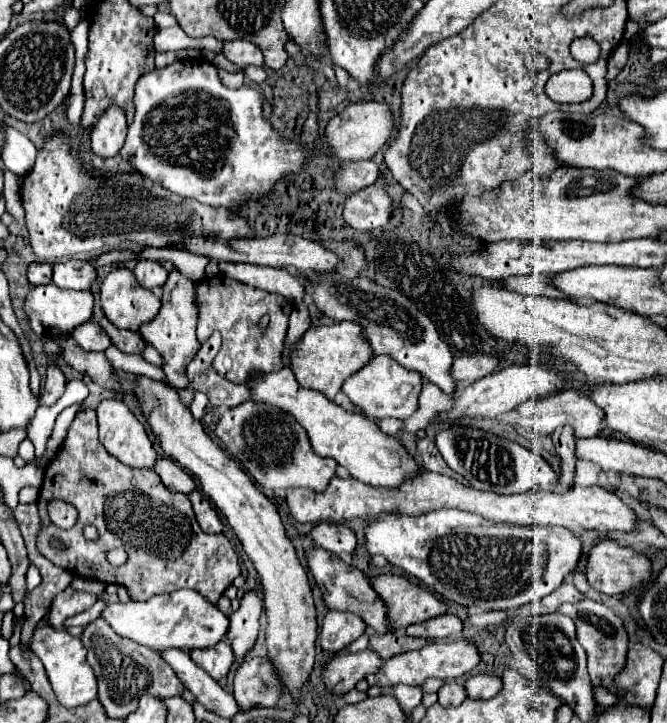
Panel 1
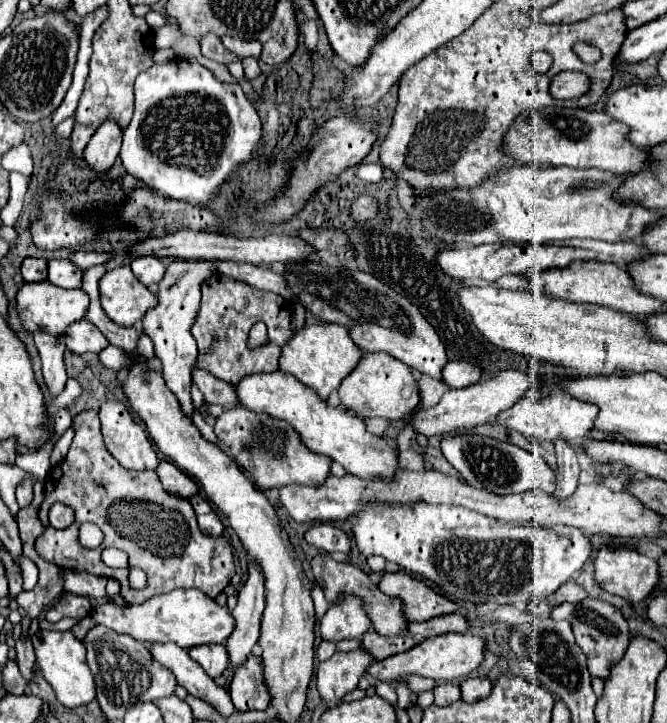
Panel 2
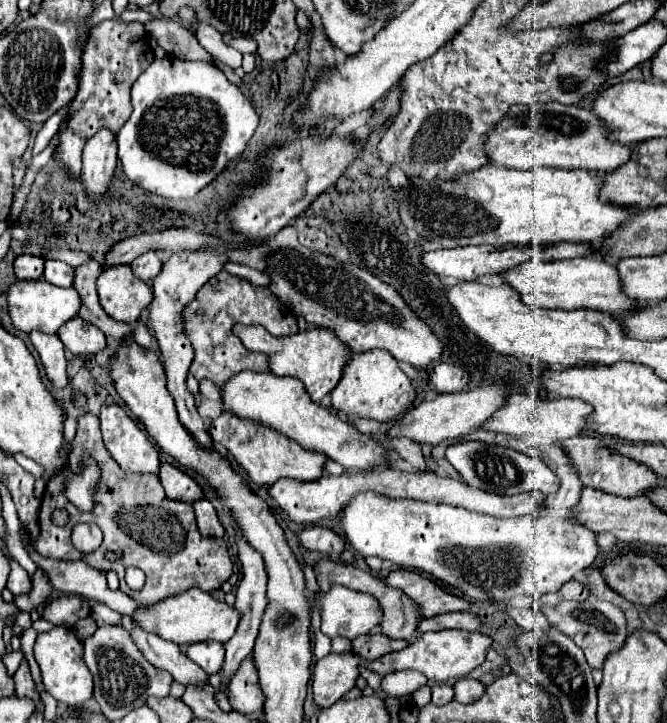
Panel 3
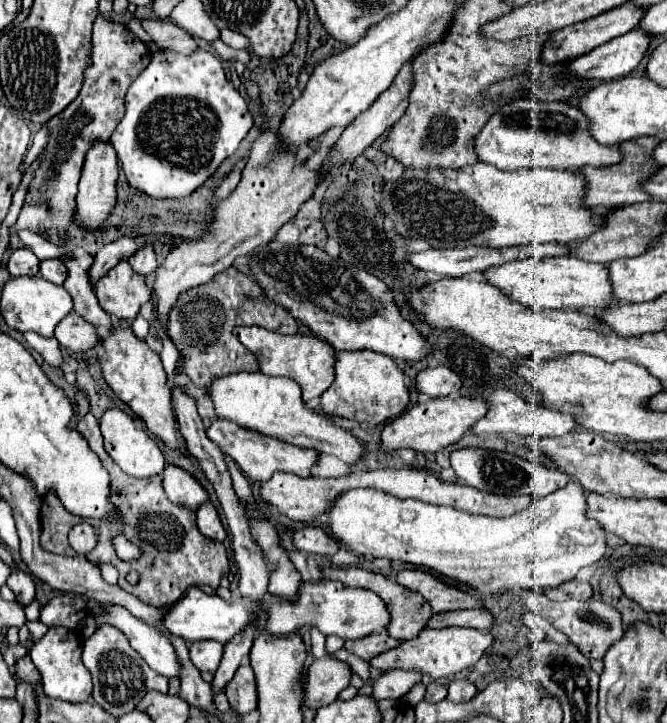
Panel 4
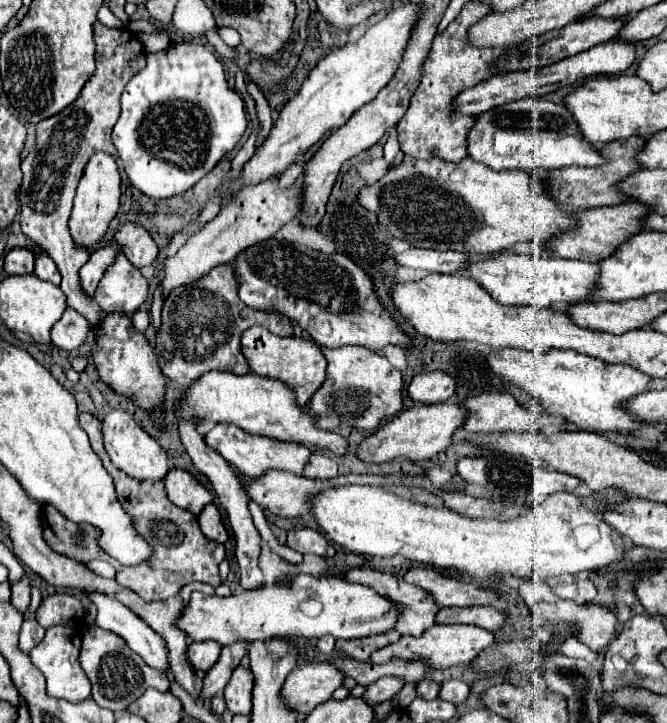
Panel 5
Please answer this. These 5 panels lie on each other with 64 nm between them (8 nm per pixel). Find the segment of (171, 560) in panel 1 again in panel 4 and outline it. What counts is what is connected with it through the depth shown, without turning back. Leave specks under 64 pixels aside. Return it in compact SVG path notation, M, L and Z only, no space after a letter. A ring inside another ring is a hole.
M90 412L80 418L76 430L86 438L88 446L98 454L98 458L102 460L102 466L110 474L110 500L120 514L120 524L118 524L120 530L116 530L114 534L124 534L128 540L132 540L140 548L140 558L136 562L120 560L112 548L112 540L102 540L102 524L96 524L100 530L100 542L90 552L90 556L86 554L86 558L90 558L92 564L106 562L116 566L120 572L118 586L124 588L126 592L136 594L136 598L140 598L144 604L150 604L150 606L166 606L172 600L176 602L180 600L184 590L190 586L206 584L210 588L218 588L222 576L228 576L230 572L230 562L228 562L224 544L202 536L200 530L196 528L196 514L188 508L172 504L166 498L160 476L134 478L124 474L104 450L98 420ZM48 492L48 496L42 496L42 538L40 546L46 552L60 554L60 556L76 556L72 546L68 544L68 532L74 524L78 524L82 518L72 516L58 500L54 492ZM182 528L184 528L184 536L182 536ZM130 570L136 570L142 574L142 580L136 586L126 582L126 574Z

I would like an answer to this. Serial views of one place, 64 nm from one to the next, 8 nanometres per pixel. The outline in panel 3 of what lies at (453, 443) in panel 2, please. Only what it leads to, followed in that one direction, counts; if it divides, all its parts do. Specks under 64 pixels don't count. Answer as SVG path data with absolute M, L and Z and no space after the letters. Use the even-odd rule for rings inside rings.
M462 440L456 444L450 444L446 448L448 462L460 472L464 482L472 488L480 488L494 494L520 494L520 492L532 492L540 490L544 494L554 494L560 484L558 476L538 458L530 458L518 450L476 442L476 440Z

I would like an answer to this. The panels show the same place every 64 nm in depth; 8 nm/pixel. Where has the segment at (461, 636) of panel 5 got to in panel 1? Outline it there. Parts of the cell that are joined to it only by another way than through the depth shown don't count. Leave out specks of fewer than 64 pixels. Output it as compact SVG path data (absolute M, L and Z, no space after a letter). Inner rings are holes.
M438 640L434 644L428 644L420 650L404 652L398 656L392 656L390 660L384 662L380 672L368 676L370 686L396 686L396 684L408 684L408 686L422 686L428 678L442 678L442 680L456 680L470 670L474 670L480 662L480 654L474 644L466 640Z

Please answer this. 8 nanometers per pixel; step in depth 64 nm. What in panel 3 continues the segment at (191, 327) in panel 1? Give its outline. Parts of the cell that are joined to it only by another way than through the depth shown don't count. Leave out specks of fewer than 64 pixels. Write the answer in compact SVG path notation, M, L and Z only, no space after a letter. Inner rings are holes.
M200 250L200 252L178 252L178 254L172 254L170 260L164 264L162 272L158 274L158 278L154 280L154 300L148 306L148 320L146 320L146 326L154 332L154 338L158 340L158 350L160 350L160 356L164 358L164 370L166 370L168 390L174 396L180 422L204 446L212 446L212 440L210 440L210 436L206 432L206 426L204 426L198 410L196 410L196 400L188 392L188 386L186 386L188 368L190 368L190 364L194 360L194 348L192 348L190 340L184 336L182 312L196 298L196 292L210 278L214 278L222 270L224 262L226 262L226 254L224 252L216 252L216 250Z

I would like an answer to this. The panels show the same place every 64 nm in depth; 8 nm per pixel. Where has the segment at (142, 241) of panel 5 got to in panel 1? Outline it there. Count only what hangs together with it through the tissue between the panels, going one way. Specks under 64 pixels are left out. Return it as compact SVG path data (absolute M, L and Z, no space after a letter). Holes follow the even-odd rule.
M144 260L138 262L134 268L136 280L140 282L142 288L146 290L154 290L154 288L162 288L162 284L168 280L168 270L154 260Z

